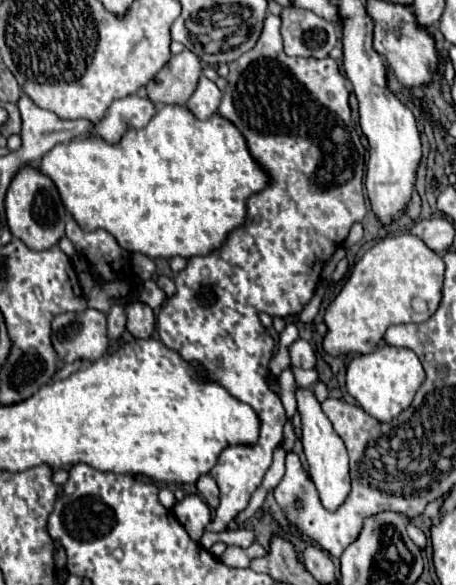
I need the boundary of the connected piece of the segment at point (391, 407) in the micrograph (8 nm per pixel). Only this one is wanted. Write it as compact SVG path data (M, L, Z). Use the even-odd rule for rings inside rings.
M383 345L369 355L355 357L347 367L347 391L357 403L381 423L391 423L401 411L409 409L415 391L425 379L425 371L411 349L399 349L391 345Z

